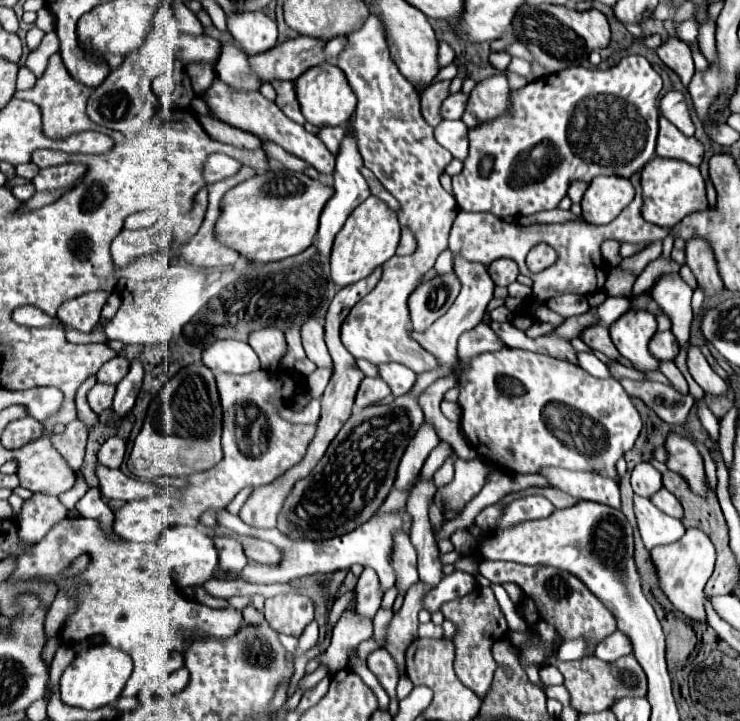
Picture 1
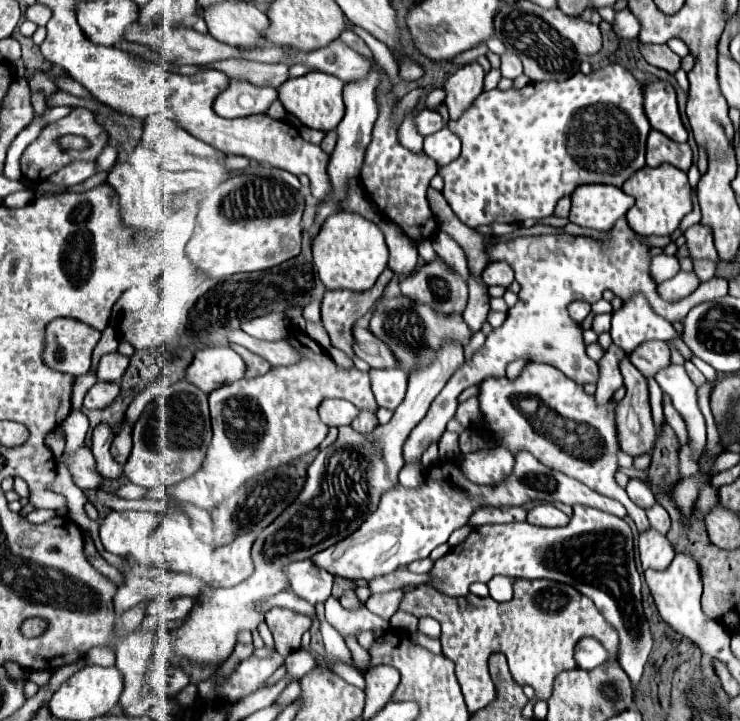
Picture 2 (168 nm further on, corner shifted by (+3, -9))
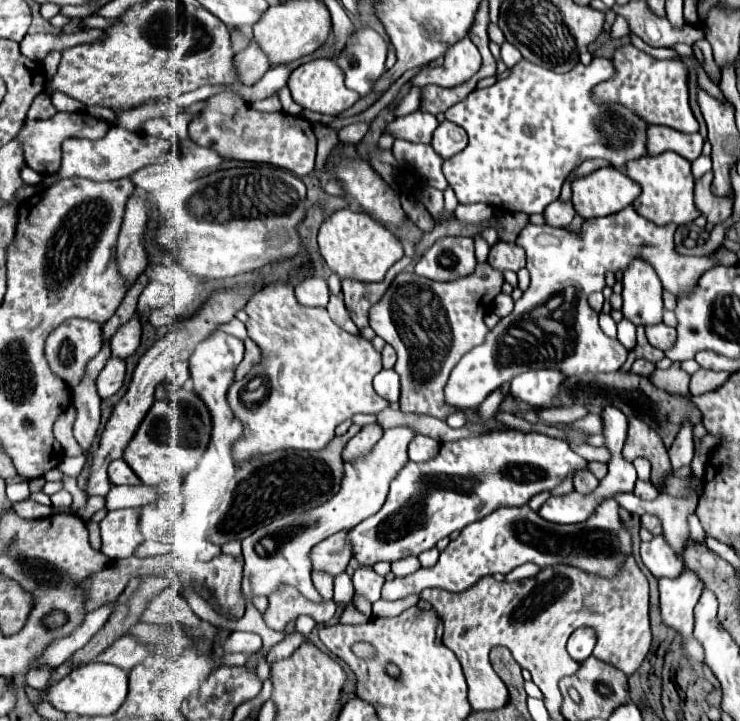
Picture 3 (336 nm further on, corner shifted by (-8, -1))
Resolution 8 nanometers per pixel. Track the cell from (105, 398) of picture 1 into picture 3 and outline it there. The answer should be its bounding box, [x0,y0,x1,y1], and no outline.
[97,357,125,399]

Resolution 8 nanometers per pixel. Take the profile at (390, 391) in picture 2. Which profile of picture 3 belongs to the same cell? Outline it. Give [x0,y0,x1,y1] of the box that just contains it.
[373,369,399,401]

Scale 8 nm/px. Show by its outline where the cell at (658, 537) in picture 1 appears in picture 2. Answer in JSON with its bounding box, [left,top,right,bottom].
[638,527,676,569]

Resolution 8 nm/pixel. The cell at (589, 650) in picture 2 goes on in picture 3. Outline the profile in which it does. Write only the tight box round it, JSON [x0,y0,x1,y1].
[567,627,595,663]

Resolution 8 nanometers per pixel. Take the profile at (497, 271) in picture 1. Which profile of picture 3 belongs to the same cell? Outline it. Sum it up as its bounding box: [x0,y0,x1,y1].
[487,241,525,271]

